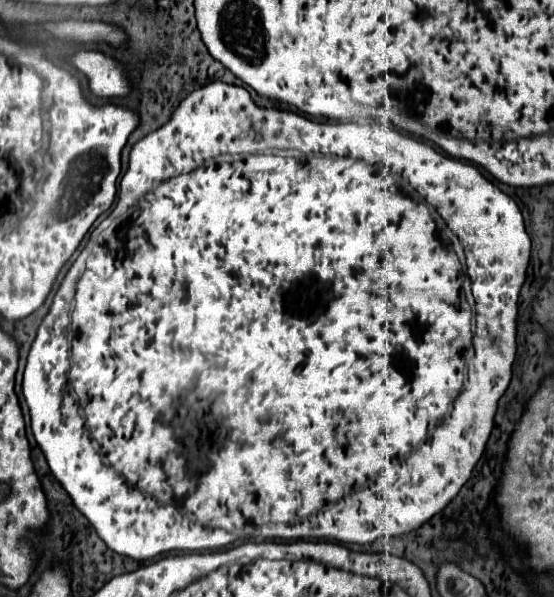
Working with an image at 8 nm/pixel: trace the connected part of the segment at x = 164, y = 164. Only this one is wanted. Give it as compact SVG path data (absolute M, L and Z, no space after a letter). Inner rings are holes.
M212 81L212 83L204 85L204 87L188 93L178 103L178 107L174 109L172 117L160 129L148 133L146 137L142 137L132 147L128 171L126 171L126 175L120 181L118 203L126 203L126 205L122 205L124 211L118 211L114 207L114 219L112 219L110 227L104 229L98 235L96 245L92 249L92 259L88 259L86 271L84 273L78 271L78 263L74 261L71 265L72 267L68 269L66 277L62 279L62 283L60 283L60 287L58 287L58 291L54 295L54 303L52 303L48 315L44 317L42 325L38 327L38 335L36 335L32 347L30 347L28 365L26 365L24 383L22 383L22 393L24 393L24 399L26 399L28 407L30 407L32 433L36 437L40 449L44 451L46 461L48 461L54 477L62 483L62 487L72 497L72 503L78 507L78 511L82 511L82 515L86 515L86 519L90 521L90 525L94 527L98 537L112 551L116 551L120 555L126 555L126 557L132 557L136 561L146 561L146 559L152 559L152 557L158 557L158 555L170 553L170 551L220 549L220 547L226 547L226 545L230 545L230 543L234 543L234 541L238 541L242 537L246 537L246 539L250 539L250 537L288 539L288 541L290 539L328 539L328 541L334 539L334 541L340 541L340 543L366 545L366 543L372 543L372 541L376 541L380 537L396 537L396 535L404 535L404 533L408 533L412 529L418 529L430 517L440 513L458 495L460 487L470 479L470 473L472 473L476 461L482 457L484 445L486 445L486 441L490 437L490 431L492 431L492 419L494 419L494 413L496 413L496 403L504 395L504 391L506 391L506 387L510 383L510 377L512 377L512 363L514 363L514 355L516 355L516 315L518 315L518 307L516 305L518 305L520 287L522 287L522 283L526 279L526 267L528 267L528 261L530 261L530 237L528 237L528 233L524 229L524 219L522 219L522 213L520 213L518 205L506 193L502 193L496 185L492 185L474 165L468 165L468 163L444 157L438 151L434 151L430 145L426 145L426 149L424 149L422 141L418 141L414 137L408 137L408 135L402 135L396 129L392 129L388 125L382 125L378 121L370 121L370 123L318 123L318 121L310 121L310 119L306 119L306 116L292 113L292 111L282 111L282 109L276 109L276 107L258 107L244 87L228 85L228 83L222 83L222 81ZM222 153L260 153L260 155L236 155L236 157L230 159L228 155L222 155ZM430 205L436 207L436 211L446 221L450 231L460 239L460 245L462 245L464 257L466 257L466 273L470 277L470 283L472 283L470 287L472 287L472 295L474 295L474 301L476 301L476 313L474 313L476 349L474 349L474 355L468 359L468 363L466 363L466 355L468 355L470 347L474 347L472 345L472 339L474 339L474 333L472 333L473 316L472 312L470 312L470 305L468 305L468 301L464 297L464 291L462 291L460 261L458 261L456 253L450 251L448 245L444 245L438 239L436 223L434 223ZM76 281L78 281L78 291L76 291L76 305L74 305L74 311L72 311L74 293L66 293L66 287L70 287L70 291L74 291L74 283ZM66 323L70 323L70 327L68 327L68 343L70 345L66 343L66 335L62 335L62 327L66 327ZM66 359L70 359L68 385L70 385L70 389L74 389L74 393L76 393L74 399L76 399L76 403L80 407L80 411L78 411L78 407L74 407L74 411L70 411L70 415L62 415L62 399L66 399L66 403L74 403L74 399L70 399L70 395L66 395L66 387L62 387L62 375L66 375ZM464 381L466 381L466 403L454 403L454 399L458 397L458 393L464 387ZM176 413L180 413L180 425L182 425L182 435L180 437L182 437L182 443L180 443L180 437L176 435L176 429L178 429Z

